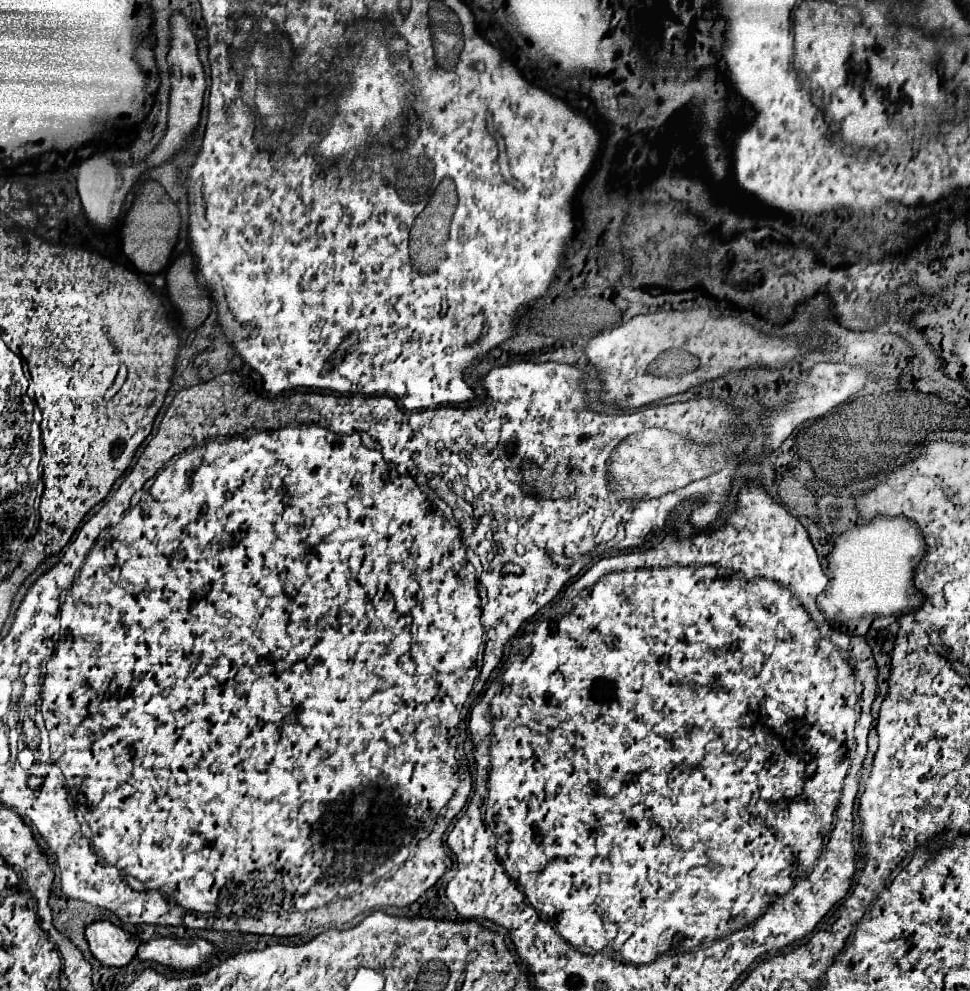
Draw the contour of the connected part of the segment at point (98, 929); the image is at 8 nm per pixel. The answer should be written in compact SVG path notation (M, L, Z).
M93 922L85 930L85 938L89 942L91 954L103 964L113 968L127 966L135 956L141 940L131 936L123 928L111 922Z

